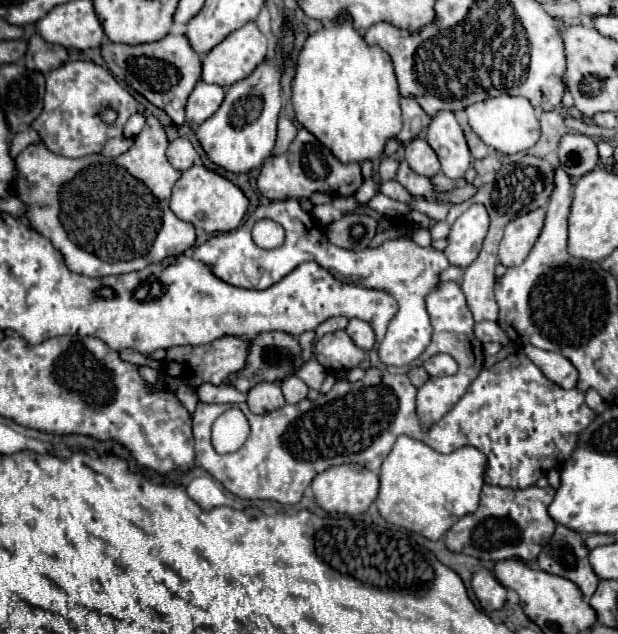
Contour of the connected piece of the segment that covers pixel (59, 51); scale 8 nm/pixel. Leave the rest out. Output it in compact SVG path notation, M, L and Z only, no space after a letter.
M38 33L32 35L26 53L26 63L30 63L32 69L48 75L52 69L60 67L66 61L68 61L68 51L62 45L52 45L44 41Z

